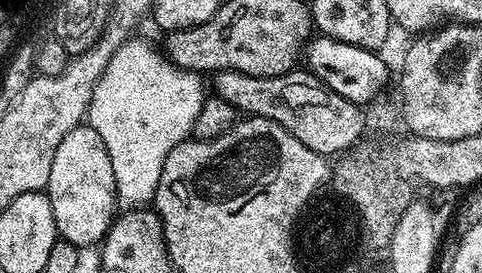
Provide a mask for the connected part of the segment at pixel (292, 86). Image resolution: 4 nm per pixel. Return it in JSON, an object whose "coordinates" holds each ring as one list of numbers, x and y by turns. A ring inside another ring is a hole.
{"coordinates":[[292,70,277,77,252,77,251,74,219,71,215,76,217,79,215,92,227,102,231,102,231,106,235,106,238,113,244,114,246,117,262,116,283,126,283,130,287,130,292,136,299,138,299,142,303,142,303,146,315,150,321,156,329,158,334,154,346,152,366,135,367,124,365,128,365,116,361,113,364,112,362,105,351,103,347,98,343,98,343,94,335,94,335,90,331,90,312,72,299,71]]}

